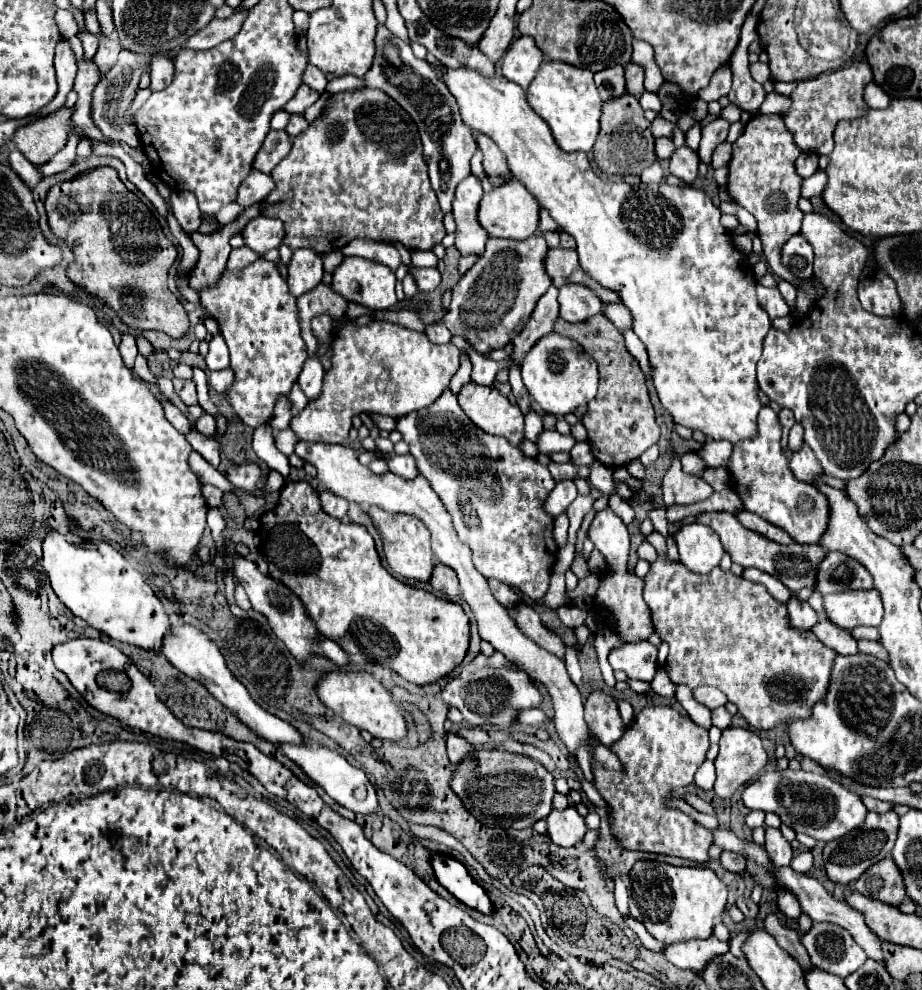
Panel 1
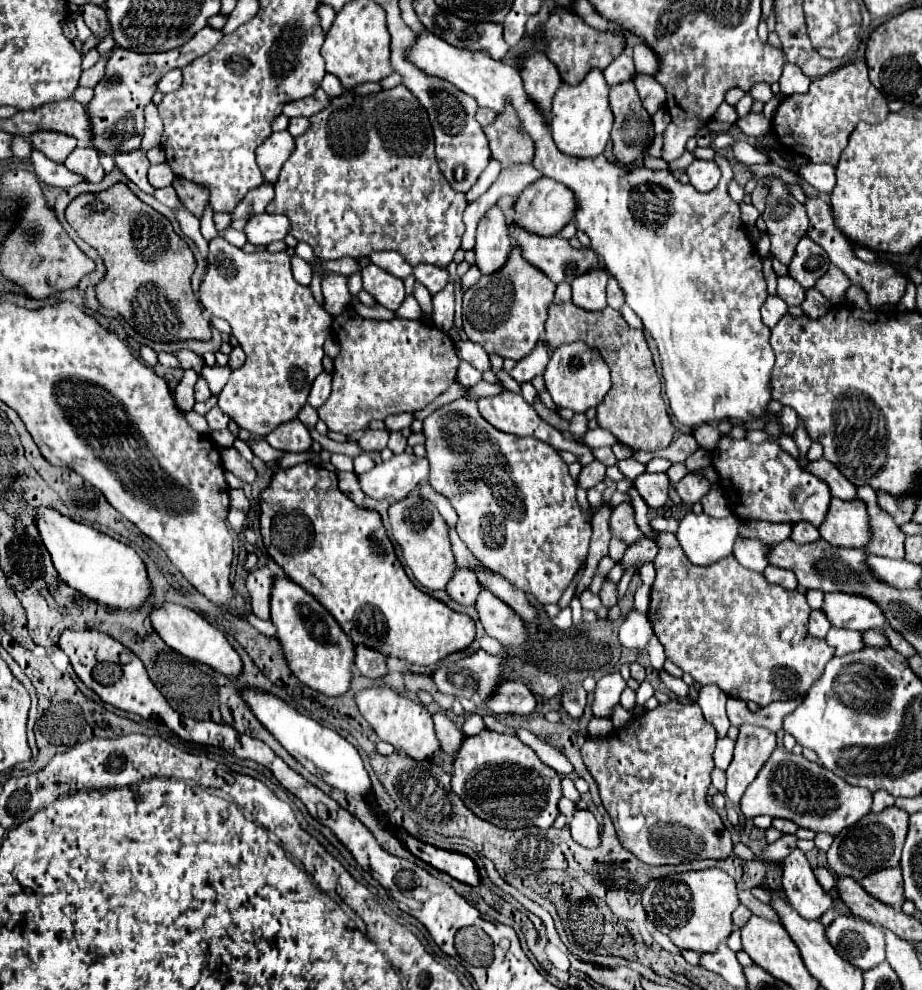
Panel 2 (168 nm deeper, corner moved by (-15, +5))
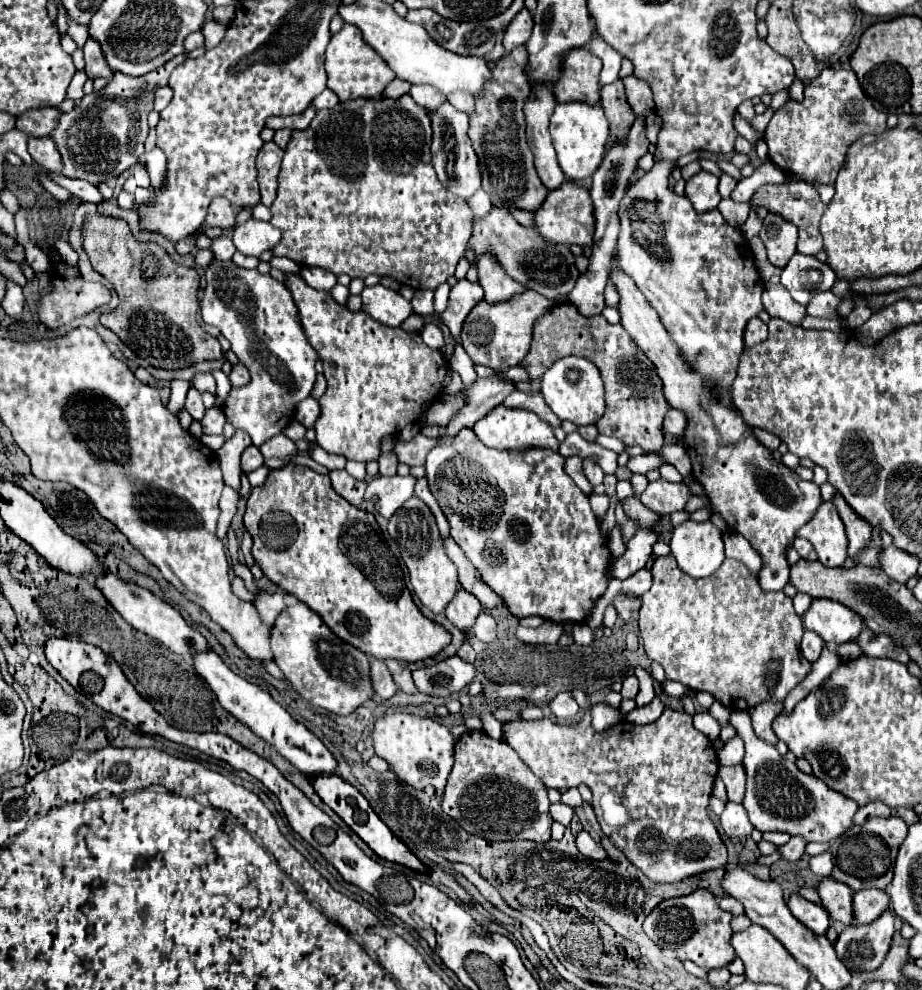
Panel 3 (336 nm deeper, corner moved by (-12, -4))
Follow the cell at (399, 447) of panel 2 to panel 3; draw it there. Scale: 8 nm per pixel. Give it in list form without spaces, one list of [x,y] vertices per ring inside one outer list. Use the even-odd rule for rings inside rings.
[[[386,452],[378,458],[378,464],[380,464],[380,474],[382,476],[392,476],[398,468],[398,456],[394,452]]]

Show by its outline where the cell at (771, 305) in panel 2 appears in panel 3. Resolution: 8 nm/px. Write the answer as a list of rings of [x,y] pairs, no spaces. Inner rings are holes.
[[[752,318],[748,322],[748,328],[744,330],[744,342],[746,342],[746,348],[750,348],[752,344],[760,344],[764,342],[768,336],[768,326],[760,320],[760,318]]]

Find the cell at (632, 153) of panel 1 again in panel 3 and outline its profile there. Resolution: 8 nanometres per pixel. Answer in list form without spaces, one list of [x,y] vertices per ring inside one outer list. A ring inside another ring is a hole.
[[[616,80],[608,86],[602,86],[600,92],[600,104],[608,116],[610,122],[610,134],[614,140],[624,140],[628,136],[628,130],[634,124],[634,112],[632,106],[628,104],[628,98],[624,94],[624,84],[622,80]]]

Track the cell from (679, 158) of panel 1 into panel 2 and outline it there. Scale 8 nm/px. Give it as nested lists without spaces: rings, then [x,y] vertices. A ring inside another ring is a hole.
[[[695,159],[687,167],[687,175],[689,175],[689,183],[701,193],[715,189],[721,179],[721,171],[719,171],[717,163],[715,161],[701,161],[701,159]]]

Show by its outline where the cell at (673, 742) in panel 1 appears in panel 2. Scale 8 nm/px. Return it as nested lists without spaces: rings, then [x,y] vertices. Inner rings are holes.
[[[671,699],[653,711],[633,715],[623,729],[613,729],[607,739],[587,739],[581,757],[593,779],[597,781],[601,803],[607,809],[621,845],[647,865],[679,865],[693,859],[727,859],[733,853],[731,835],[721,817],[707,803],[711,785],[713,751],[717,731],[705,721],[697,703]]]

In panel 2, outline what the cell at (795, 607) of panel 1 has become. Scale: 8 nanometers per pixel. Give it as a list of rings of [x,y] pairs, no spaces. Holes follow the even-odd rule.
[[[811,611],[811,617],[809,617],[809,633],[815,635],[817,639],[825,639],[827,631],[831,629],[831,623],[827,621],[827,617],[823,615],[823,611]]]

